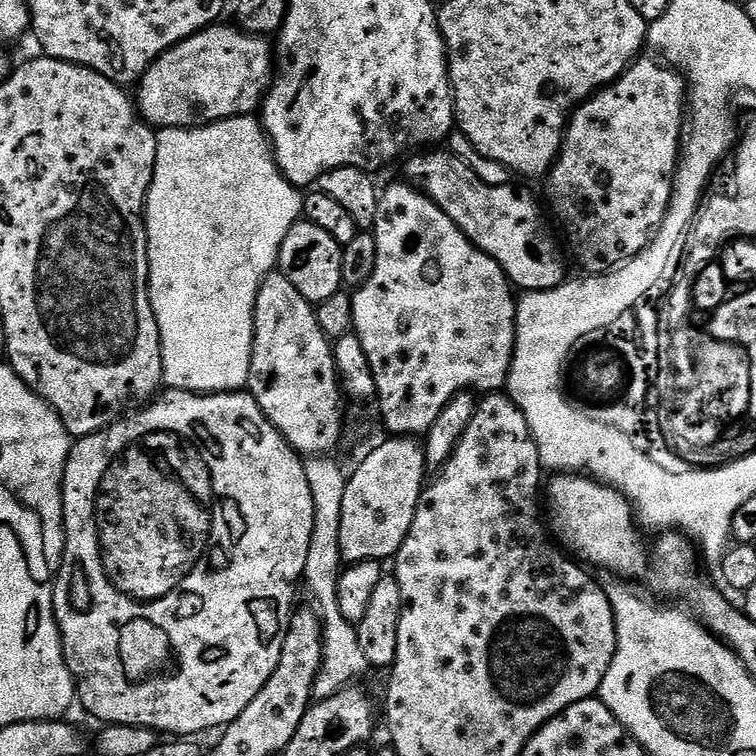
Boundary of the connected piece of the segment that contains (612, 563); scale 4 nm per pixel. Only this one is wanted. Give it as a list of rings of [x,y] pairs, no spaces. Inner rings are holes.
[[[556,474],[551,479],[552,481],[549,484],[547,481],[546,484],[546,516],[547,519],[548,516],[552,519],[550,532],[558,541],[559,547],[571,553],[577,561],[585,565],[597,564],[598,567],[612,572],[608,574],[615,574],[620,578],[646,575],[648,548],[644,545],[645,533],[638,527],[638,521],[632,511],[632,503],[616,488],[610,487],[606,482],[593,480],[588,474]]]

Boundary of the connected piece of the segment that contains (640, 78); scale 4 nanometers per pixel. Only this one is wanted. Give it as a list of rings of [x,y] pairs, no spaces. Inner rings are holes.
[[[656,58],[654,60],[644,59],[633,60],[616,81],[607,84],[605,88],[589,96],[583,104],[573,111],[564,133],[564,142],[560,145],[560,155],[556,157],[552,171],[546,177],[548,204],[552,207],[553,214],[560,219],[561,226],[564,227],[564,232],[568,235],[568,244],[572,247],[577,262],[585,268],[585,273],[588,274],[607,274],[627,265],[628,261],[633,260],[643,248],[649,247],[650,241],[648,239],[651,238],[652,231],[657,231],[661,227],[666,217],[666,209],[674,193],[677,164],[681,160],[682,137],[686,132],[686,88],[675,68],[669,67],[668,64]]]

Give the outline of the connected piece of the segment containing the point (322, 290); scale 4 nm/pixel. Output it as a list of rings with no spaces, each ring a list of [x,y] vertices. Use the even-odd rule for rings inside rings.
[[[255,115],[251,116],[235,116],[229,120],[219,120],[217,124],[207,124],[201,128],[166,128],[157,135],[156,145],[158,146],[158,154],[156,155],[156,165],[154,166],[154,178],[152,185],[148,191],[148,203],[146,205],[146,227],[148,230],[148,297],[152,303],[154,310],[154,318],[158,322],[158,330],[160,331],[160,345],[162,346],[162,358],[164,359],[164,384],[169,389],[179,390],[181,392],[198,392],[201,394],[211,394],[214,392],[235,392],[243,389],[248,382],[248,375],[250,374],[250,358],[252,357],[252,343],[254,342],[254,310],[256,309],[256,299],[258,298],[258,290],[260,283],[268,277],[268,273],[277,267],[276,259],[280,256],[280,264],[278,264],[279,271],[287,278],[296,290],[304,298],[313,304],[325,301],[334,293],[338,292],[343,285],[341,276],[341,260],[343,247],[334,242],[330,238],[326,230],[322,230],[320,226],[310,223],[305,220],[300,220],[302,216],[302,209],[304,207],[304,196],[301,189],[294,187],[287,178],[282,174],[282,170],[276,165],[276,155],[272,153],[272,146],[268,139],[268,135],[264,133],[264,125]]]

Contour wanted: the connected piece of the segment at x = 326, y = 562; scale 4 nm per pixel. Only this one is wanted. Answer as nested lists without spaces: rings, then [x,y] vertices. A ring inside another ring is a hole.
[[[320,520],[320,524],[314,524],[314,531],[311,534],[310,549],[306,556],[306,570],[303,574],[303,581],[308,586],[321,615],[323,623],[322,643],[324,645],[322,664],[316,676],[313,686],[313,697],[324,699],[332,697],[339,691],[349,687],[358,676],[367,671],[369,667],[362,653],[361,644],[358,642],[357,627],[348,623],[338,610],[337,584],[340,581],[342,566],[336,560],[342,560],[341,554],[336,554],[338,536],[336,532],[336,520]]]

